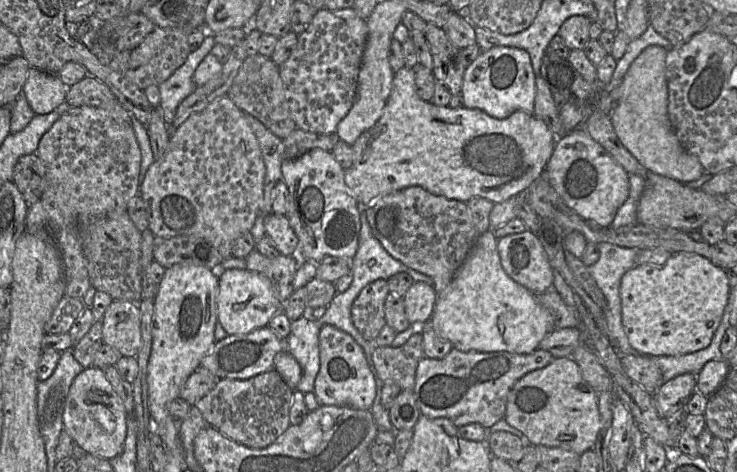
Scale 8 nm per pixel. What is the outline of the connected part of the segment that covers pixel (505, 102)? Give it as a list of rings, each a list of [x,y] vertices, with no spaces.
[[[505,46],[481,51],[463,75],[460,92],[463,107],[480,109],[496,119],[507,118],[516,111],[534,115],[535,78],[527,51]]]

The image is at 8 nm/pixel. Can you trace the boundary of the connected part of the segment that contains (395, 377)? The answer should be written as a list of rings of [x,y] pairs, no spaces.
[[[414,333],[400,347],[375,347],[372,362],[382,383],[394,382],[401,387],[402,391],[413,391],[417,366],[425,357],[422,340],[422,333]]]

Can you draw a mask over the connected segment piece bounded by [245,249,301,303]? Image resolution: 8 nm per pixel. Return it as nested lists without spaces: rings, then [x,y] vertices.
[[[253,249],[245,258],[246,269],[264,275],[270,281],[275,296],[284,303],[294,291],[293,279],[300,263],[298,255],[275,257],[262,255]]]

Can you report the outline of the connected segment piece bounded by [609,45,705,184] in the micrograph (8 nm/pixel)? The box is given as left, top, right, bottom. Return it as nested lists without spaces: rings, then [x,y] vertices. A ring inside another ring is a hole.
[[[650,45],[632,62],[620,85],[610,91],[612,99],[611,122],[624,147],[644,166],[648,172],[672,178],[686,184],[699,179],[705,170],[697,156],[688,153],[681,145],[668,115],[668,85],[666,56],[668,50]]]

